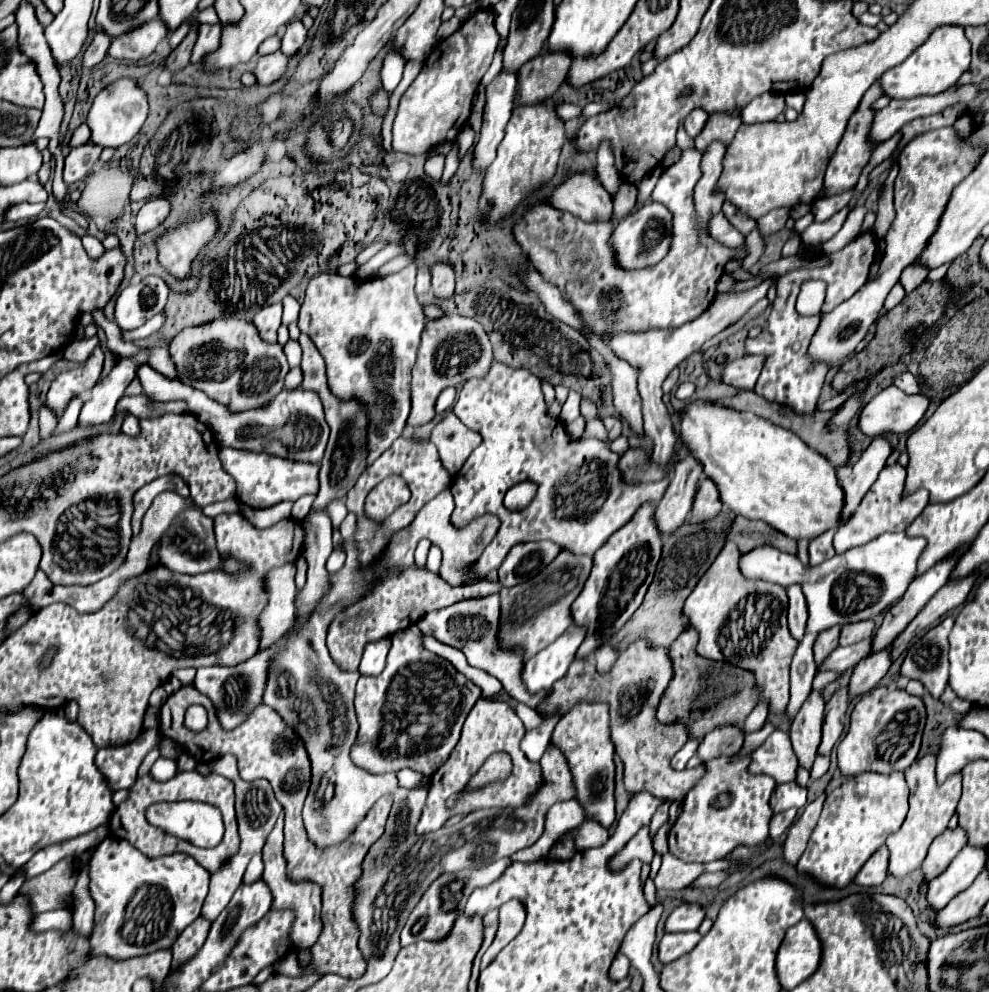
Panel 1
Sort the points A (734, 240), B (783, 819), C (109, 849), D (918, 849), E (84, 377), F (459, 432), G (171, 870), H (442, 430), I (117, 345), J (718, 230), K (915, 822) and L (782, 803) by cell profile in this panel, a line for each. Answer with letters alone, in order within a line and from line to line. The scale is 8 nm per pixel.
A J
B
C G
D K
E
F H
I
L

